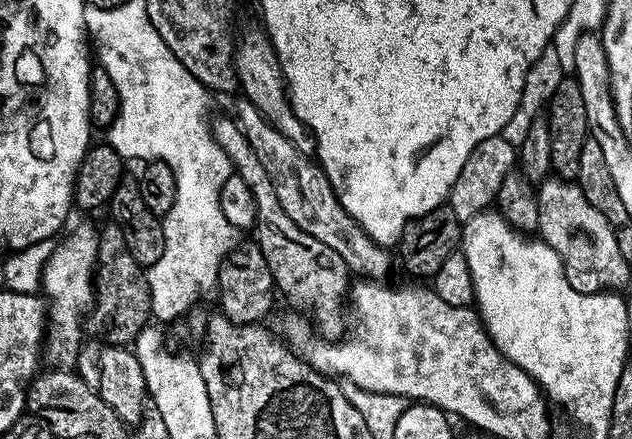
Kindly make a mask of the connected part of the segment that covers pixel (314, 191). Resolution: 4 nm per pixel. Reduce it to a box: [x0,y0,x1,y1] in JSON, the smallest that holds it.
[234,99,394,281]

